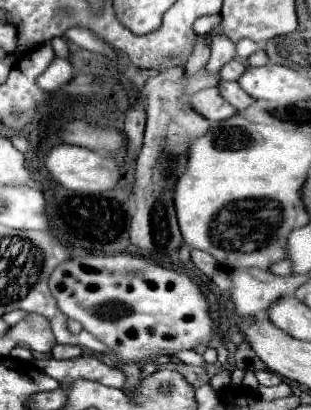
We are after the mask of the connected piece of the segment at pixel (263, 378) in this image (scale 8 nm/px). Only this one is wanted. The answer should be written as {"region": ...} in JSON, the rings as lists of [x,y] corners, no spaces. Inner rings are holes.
{"region":[[[255,371],[255,375],[260,385],[271,387],[276,386],[282,382],[282,379],[279,375],[269,371]]]}

